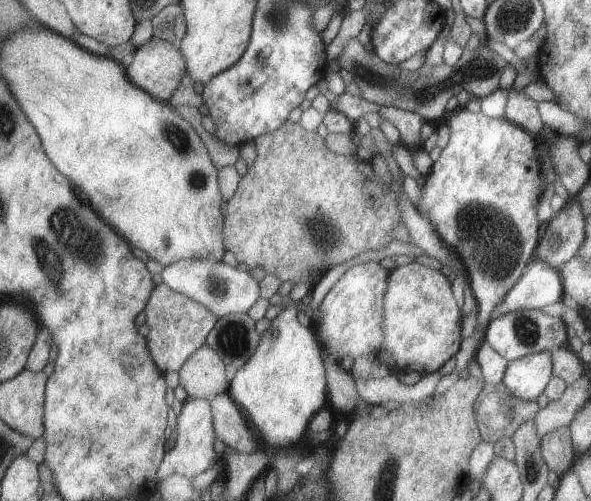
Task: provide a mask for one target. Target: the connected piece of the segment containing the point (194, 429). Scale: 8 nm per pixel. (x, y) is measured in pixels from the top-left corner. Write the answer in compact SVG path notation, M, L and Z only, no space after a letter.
M193 398L185 403L179 416L179 437L176 446L166 454L166 462L160 468L158 480L160 483L174 474L192 477L194 480L200 474L206 474L215 463L221 461L221 456L216 452L216 440L219 439L215 426L213 402L208 399Z

